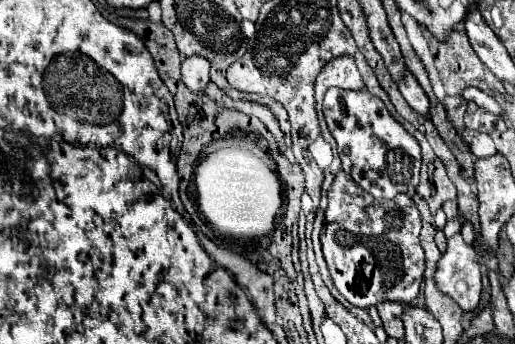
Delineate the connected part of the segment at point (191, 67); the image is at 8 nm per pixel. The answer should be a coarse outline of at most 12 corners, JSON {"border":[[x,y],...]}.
{"border":[[202,56],[182,62],[182,80],[194,92],[210,82],[210,64]]}

